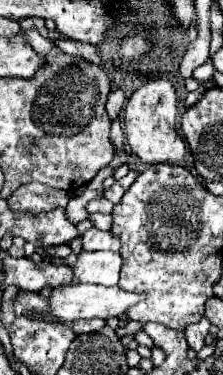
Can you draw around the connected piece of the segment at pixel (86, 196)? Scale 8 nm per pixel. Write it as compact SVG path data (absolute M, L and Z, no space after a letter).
M86 189L80 197L72 197L68 207L66 207L66 215L72 223L78 223L78 221L84 221L88 217L86 213L86 203L90 199L100 199L102 197L102 191L92 191L92 189Z

